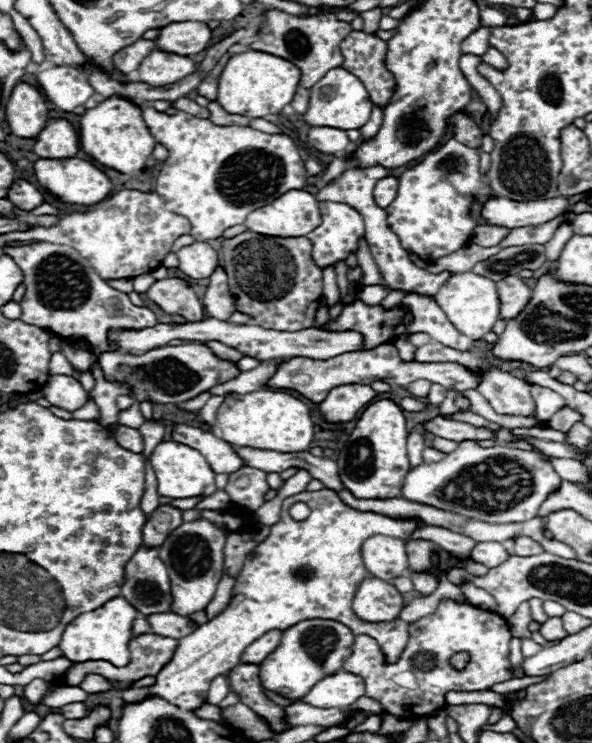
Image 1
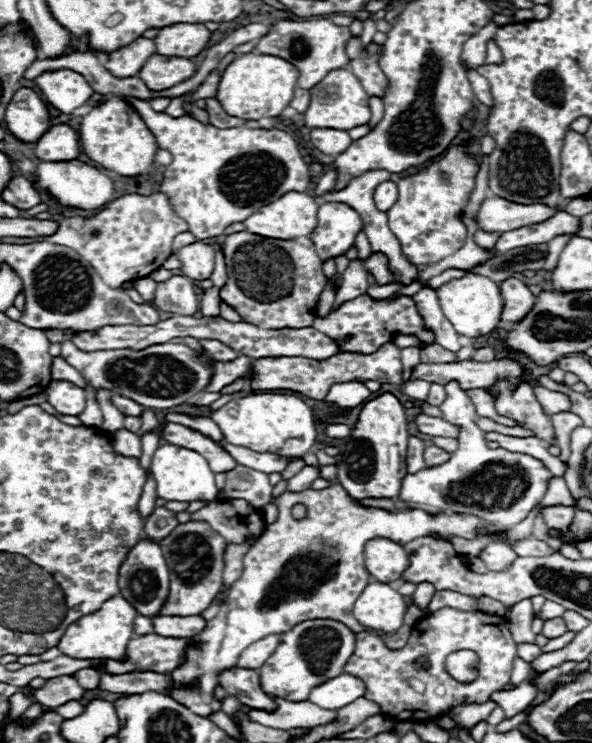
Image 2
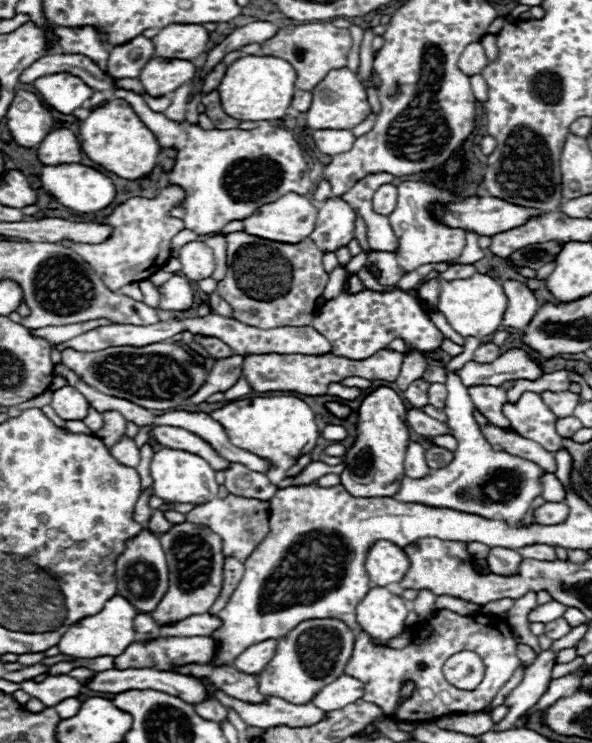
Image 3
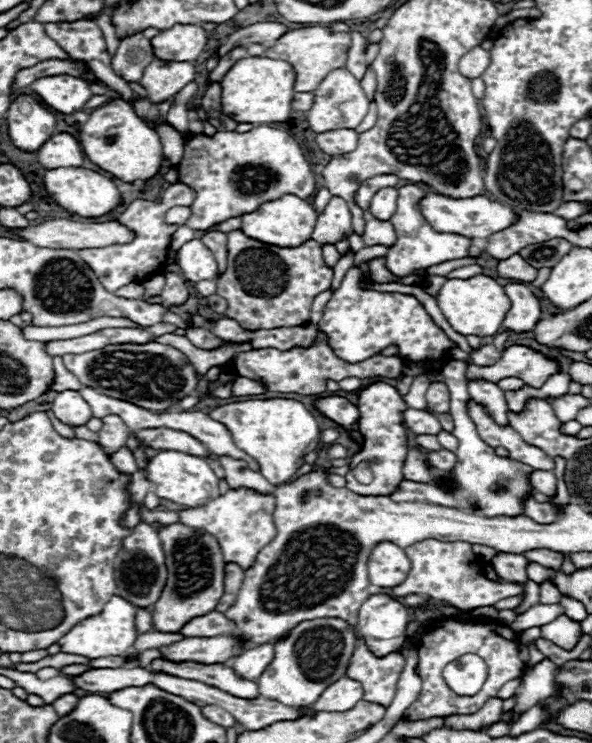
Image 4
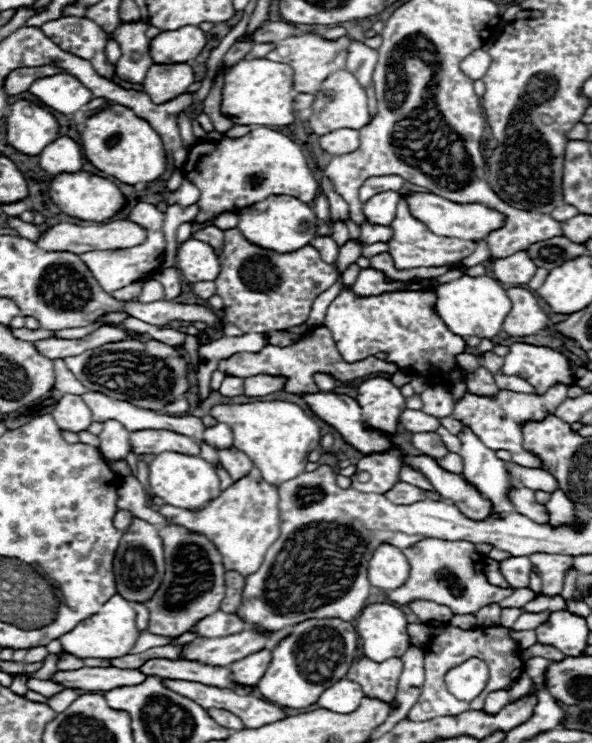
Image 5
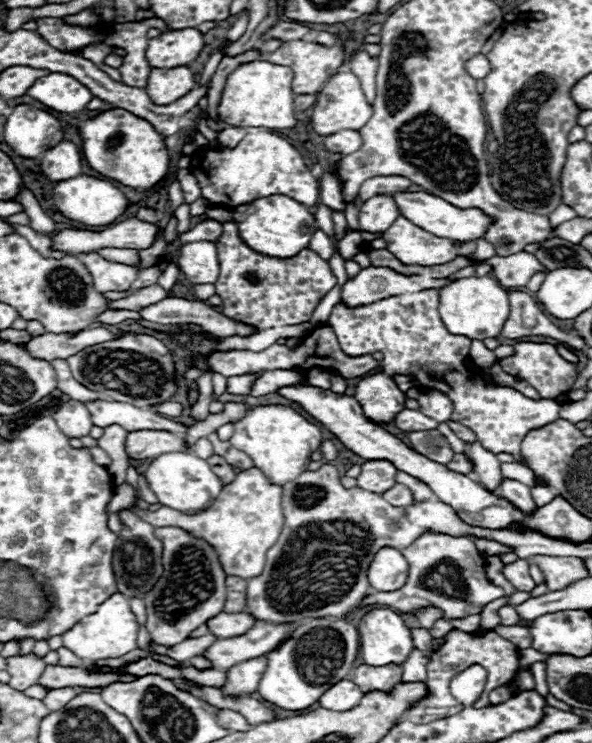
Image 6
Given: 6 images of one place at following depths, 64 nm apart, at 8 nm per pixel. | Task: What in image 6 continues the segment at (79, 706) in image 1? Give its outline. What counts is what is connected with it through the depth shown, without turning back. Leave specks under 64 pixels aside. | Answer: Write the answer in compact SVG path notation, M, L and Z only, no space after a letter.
M60 688L60 690L48 690L46 698L42 700L50 710L58 710L64 708L72 698L76 696L76 692L72 688Z

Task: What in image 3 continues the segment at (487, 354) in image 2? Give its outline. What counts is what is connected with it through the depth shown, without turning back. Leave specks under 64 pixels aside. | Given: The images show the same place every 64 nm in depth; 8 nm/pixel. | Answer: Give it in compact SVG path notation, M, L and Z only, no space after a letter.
M488 342L488 344L480 346L480 348L474 352L474 358L472 358L472 360L478 362L478 364L490 364L490 362L494 362L498 356L500 356L500 348L498 348L496 344Z

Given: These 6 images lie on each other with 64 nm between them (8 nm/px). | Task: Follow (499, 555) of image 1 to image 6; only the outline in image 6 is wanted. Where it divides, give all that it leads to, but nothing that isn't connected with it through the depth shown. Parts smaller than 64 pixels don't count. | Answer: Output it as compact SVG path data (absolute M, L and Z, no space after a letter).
M526 560L506 564L504 566L504 576L518 592L532 592L536 588L536 582L528 574L528 562Z

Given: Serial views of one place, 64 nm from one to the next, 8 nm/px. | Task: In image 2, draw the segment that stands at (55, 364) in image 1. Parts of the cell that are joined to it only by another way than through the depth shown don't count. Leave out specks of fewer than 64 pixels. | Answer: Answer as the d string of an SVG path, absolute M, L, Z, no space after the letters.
M60 356L54 358L54 364L52 364L52 378L54 380L66 380L66 382L72 382L80 388L86 388L86 382L84 378L76 372L76 368L72 368L70 364L66 364Z

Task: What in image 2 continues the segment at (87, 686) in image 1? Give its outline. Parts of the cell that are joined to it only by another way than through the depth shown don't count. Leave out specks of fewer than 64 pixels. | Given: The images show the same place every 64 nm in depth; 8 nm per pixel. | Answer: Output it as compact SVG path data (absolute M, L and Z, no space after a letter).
M82 668L74 674L74 678L78 680L78 684L84 688L84 690L94 690L98 688L98 680L100 680L100 672L98 670L92 670L92 668Z

